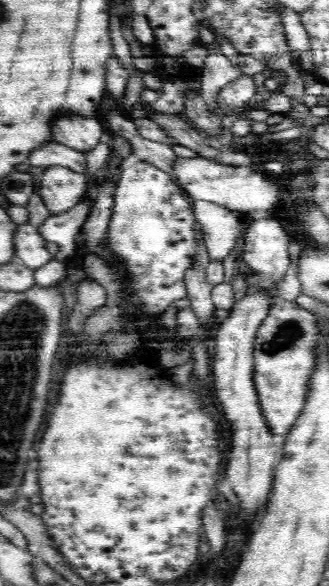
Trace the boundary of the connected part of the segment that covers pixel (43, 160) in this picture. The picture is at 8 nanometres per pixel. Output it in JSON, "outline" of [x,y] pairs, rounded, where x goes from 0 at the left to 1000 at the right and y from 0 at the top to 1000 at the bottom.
{"outline":[[[161,241],[152,247],[134,247],[128,256],[109,256],[109,263],[97,263],[85,280],[128,287],[191,283],[255,299],[261,297],[261,265],[261,261]]]}

